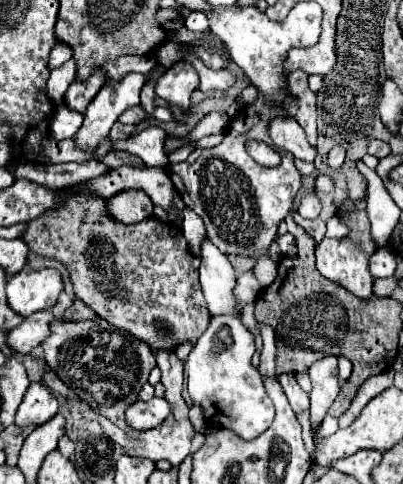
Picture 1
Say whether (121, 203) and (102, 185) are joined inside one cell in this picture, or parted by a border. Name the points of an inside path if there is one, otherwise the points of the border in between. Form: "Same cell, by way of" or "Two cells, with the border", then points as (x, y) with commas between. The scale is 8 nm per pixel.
Two cells, with the border (111, 198), (116, 193), (126, 189), (143, 189), (150, 196), (155, 206)

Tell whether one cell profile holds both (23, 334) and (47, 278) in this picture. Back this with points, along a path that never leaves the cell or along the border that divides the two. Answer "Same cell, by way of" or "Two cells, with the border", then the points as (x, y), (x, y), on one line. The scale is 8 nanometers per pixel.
Two cells, with the border (25, 318), (29, 317), (32, 313), (36, 313), (36, 311), (43, 311), (44, 309), (52, 308)

